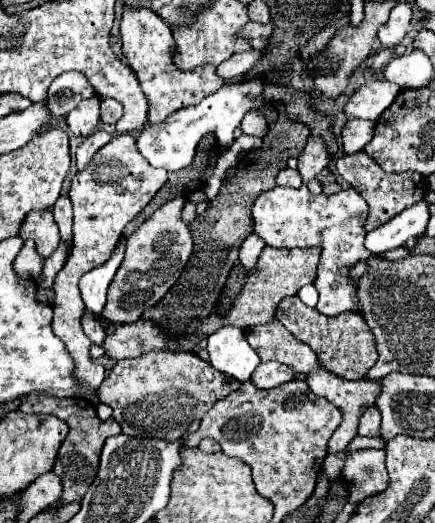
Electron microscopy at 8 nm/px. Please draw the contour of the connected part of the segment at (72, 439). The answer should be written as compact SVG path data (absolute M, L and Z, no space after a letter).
M29 393L25 397L19 399L19 409L23 413L49 413L59 417L61 421L65 421L69 425L69 435L67 441L63 441L55 467L53 471L61 477L63 481L63 499L61 503L71 503L71 501L81 501L81 497L87 493L89 485L93 483L95 475L97 475L97 465L99 465L99 453L101 447L105 443L105 439L109 435L117 435L121 433L121 427L117 425L117 421L107 419L101 421L95 413L95 405L83 397L51 397L51 395L39 395L39 393Z

